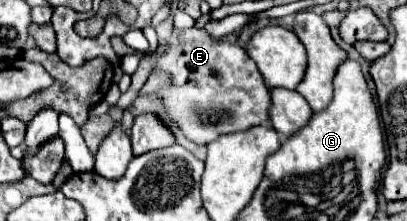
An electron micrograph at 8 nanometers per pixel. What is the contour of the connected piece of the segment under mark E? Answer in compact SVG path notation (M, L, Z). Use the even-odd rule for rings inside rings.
M174 27L170 43L154 61L152 71L168 73L172 79L164 91L154 93L154 97L164 101L164 111L158 117L166 127L178 127L196 145L208 145L218 135L270 125L270 89L238 43L216 41L204 29L178 31ZM198 107L202 107L202 119L198 119Z

